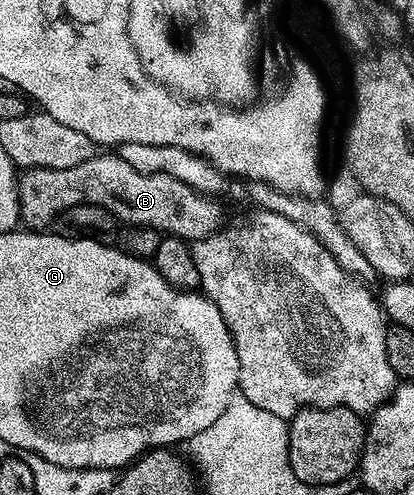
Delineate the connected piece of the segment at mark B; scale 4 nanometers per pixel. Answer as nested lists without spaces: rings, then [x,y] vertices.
[[[95,154],[86,162],[63,170],[29,168],[19,175],[18,204],[21,223],[32,230],[47,229],[64,210],[78,205],[100,205],[119,223],[151,228],[188,242],[202,240],[224,224],[220,203],[192,190],[187,183],[163,172],[144,173],[133,169],[120,154]]]

